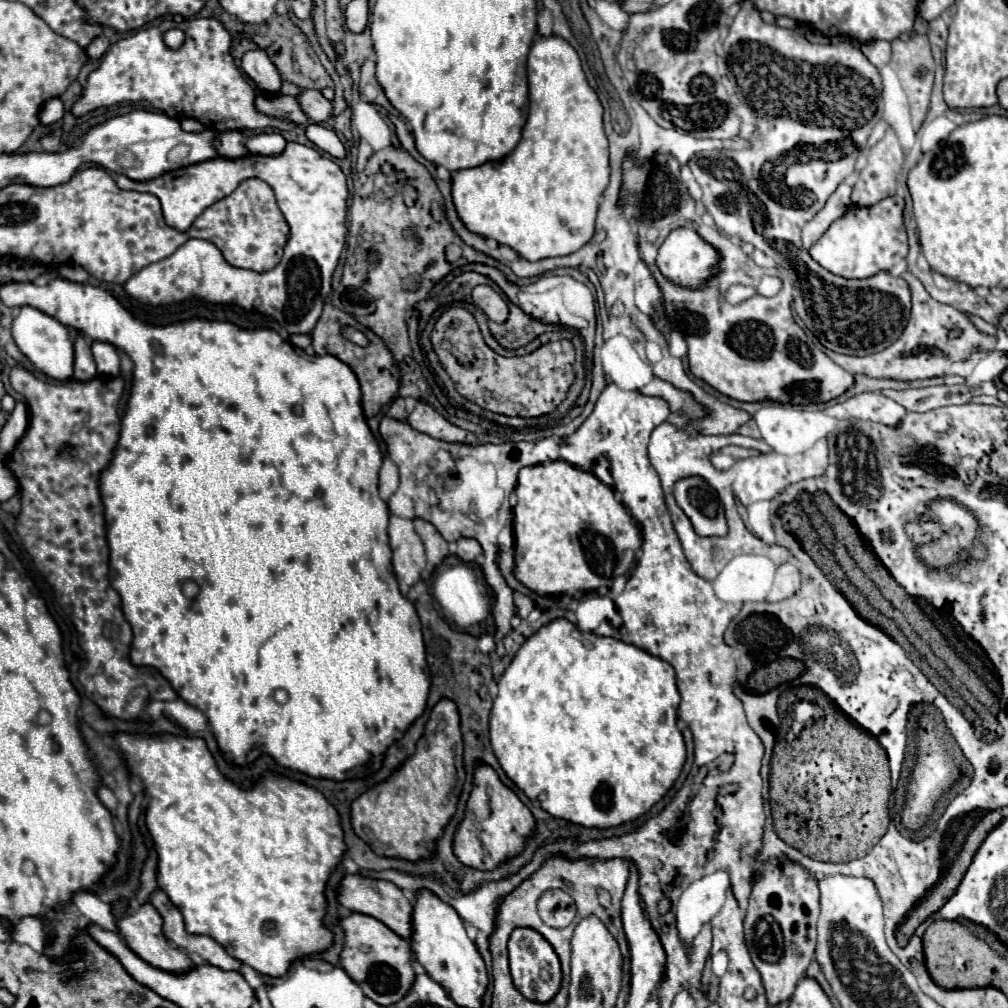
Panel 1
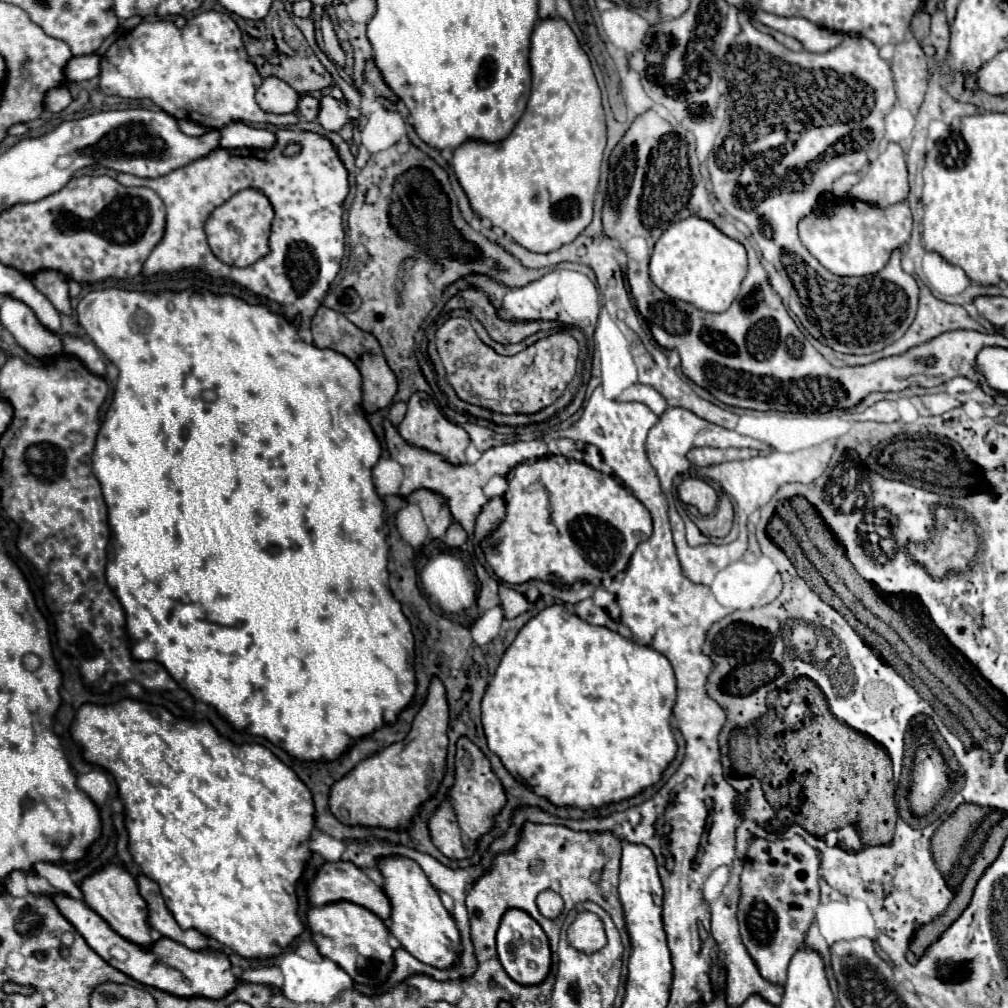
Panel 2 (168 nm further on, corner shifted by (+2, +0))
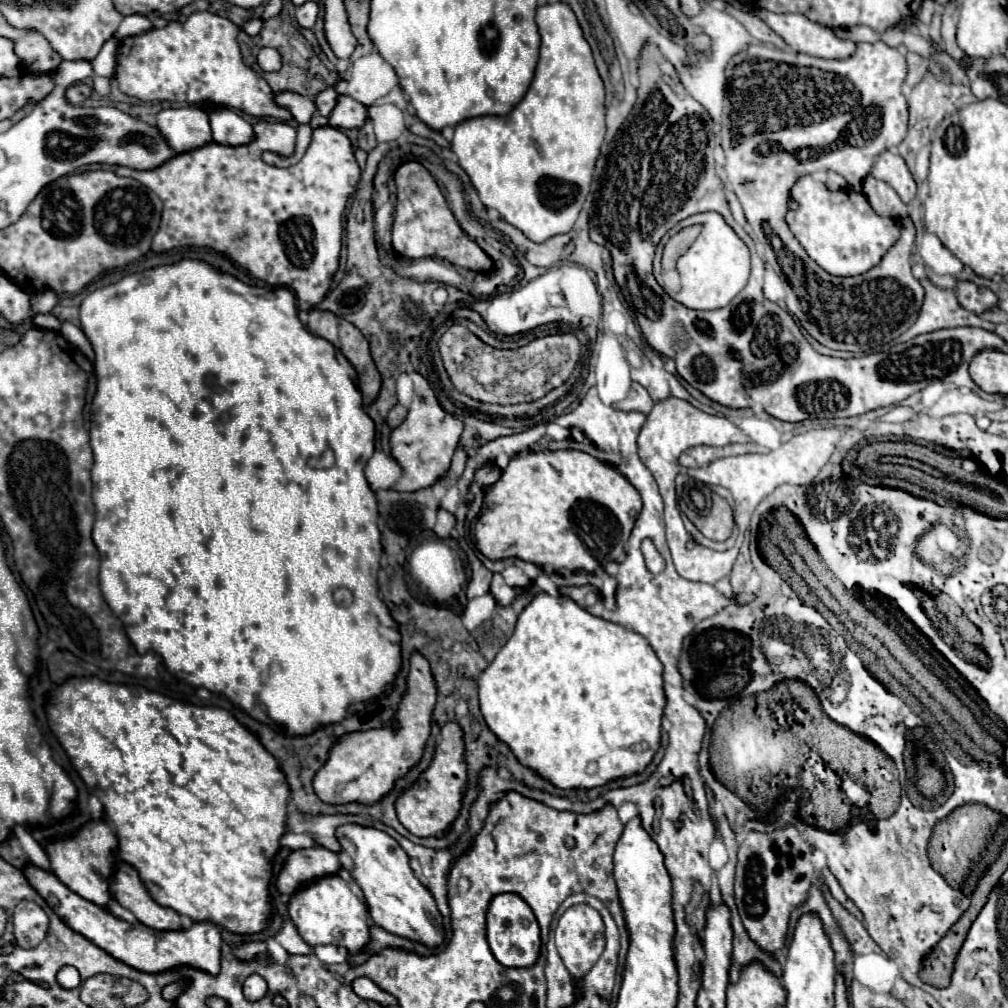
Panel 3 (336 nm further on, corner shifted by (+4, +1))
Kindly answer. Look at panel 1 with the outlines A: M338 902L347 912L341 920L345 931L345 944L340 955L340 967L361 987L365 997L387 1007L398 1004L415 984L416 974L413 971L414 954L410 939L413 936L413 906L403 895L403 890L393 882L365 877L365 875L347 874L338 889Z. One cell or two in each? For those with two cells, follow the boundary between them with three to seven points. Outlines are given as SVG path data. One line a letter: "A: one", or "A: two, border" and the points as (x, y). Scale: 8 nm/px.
A: two, border (347, 913), (365, 913), (376, 917), (409, 941)

